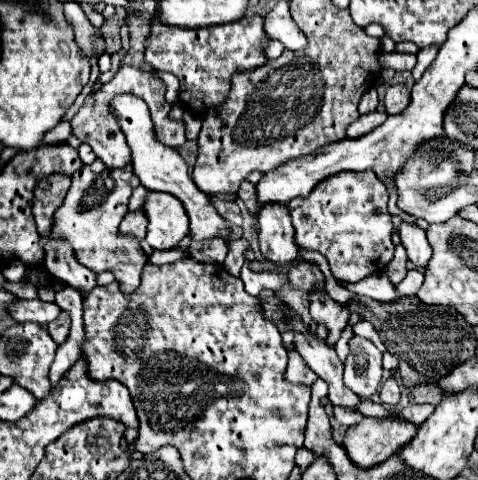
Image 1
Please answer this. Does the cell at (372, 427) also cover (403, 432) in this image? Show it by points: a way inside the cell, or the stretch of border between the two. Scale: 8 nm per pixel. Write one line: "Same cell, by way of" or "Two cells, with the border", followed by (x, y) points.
Same cell, by way of (389, 438)

